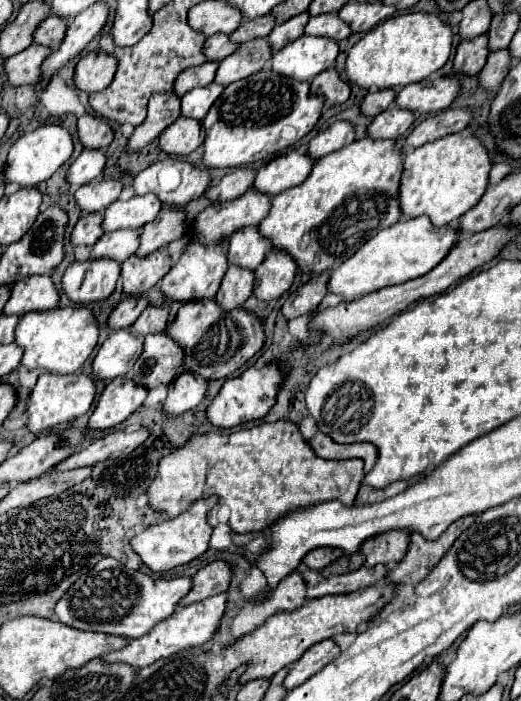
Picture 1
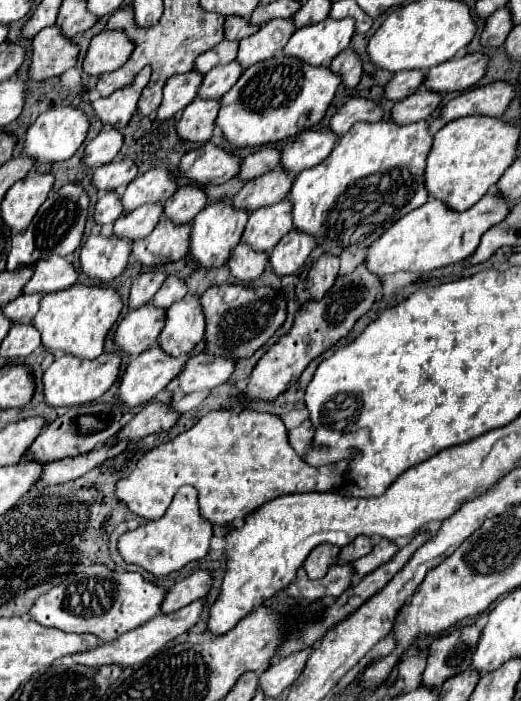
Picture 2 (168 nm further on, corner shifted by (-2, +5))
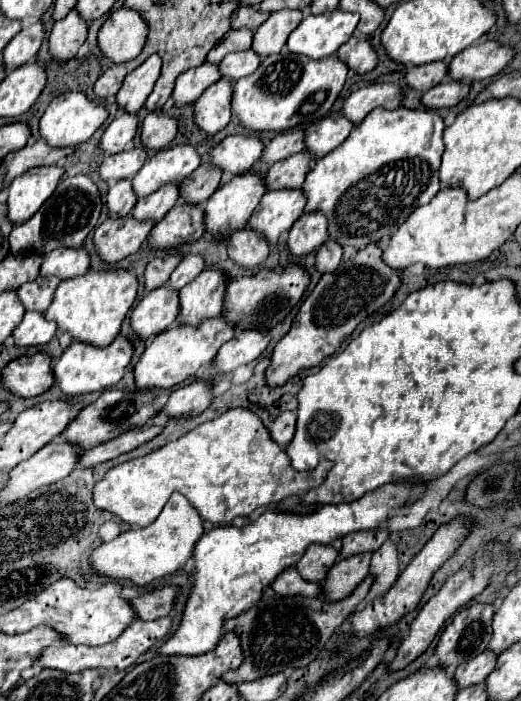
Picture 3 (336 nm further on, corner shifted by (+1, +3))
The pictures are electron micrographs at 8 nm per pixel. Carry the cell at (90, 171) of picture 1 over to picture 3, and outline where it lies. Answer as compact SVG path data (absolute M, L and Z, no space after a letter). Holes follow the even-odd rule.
M128 113L118 115L106 127L106 131L104 131L102 139L100 139L100 149L104 151L104 157L124 151L128 147L128 143L134 139L136 129L138 129L136 115L128 115Z

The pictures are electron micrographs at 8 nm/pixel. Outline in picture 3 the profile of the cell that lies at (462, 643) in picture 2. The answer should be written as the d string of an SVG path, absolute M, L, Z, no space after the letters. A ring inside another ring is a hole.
M482 603L456 613L434 649L438 667L450 671L482 653L492 637L492 615L494 607Z

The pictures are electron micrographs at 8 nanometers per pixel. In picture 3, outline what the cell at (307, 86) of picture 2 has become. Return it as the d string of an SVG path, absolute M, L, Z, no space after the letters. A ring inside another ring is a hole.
M278 53L264 57L260 67L234 83L232 113L248 131L288 131L298 125L314 125L328 115L332 103L344 87L348 67L338 57L310 59L296 53Z

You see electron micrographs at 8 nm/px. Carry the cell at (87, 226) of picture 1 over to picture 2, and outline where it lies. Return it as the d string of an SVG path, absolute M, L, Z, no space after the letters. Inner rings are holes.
M107 191L99 197L97 205L95 205L95 213L93 219L99 225L107 225L107 223L115 223L115 219L123 213L123 205L121 205L121 195L117 191Z

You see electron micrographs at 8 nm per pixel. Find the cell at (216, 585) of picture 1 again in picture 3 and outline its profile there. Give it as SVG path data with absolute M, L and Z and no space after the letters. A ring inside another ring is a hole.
M168 585L168 587L156 589L156 591L144 593L142 597L132 599L132 607L136 609L136 615L144 621L154 621L154 619L166 617L174 609L178 591L180 591L180 587Z

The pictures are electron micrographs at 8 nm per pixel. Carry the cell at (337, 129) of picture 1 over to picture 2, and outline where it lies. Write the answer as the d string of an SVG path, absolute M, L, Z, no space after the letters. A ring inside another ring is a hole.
M353 97L349 99L331 119L331 129L341 137L349 131L349 127L357 121L369 121L375 123L383 119L383 109L379 107L377 101L367 99L367 97Z

